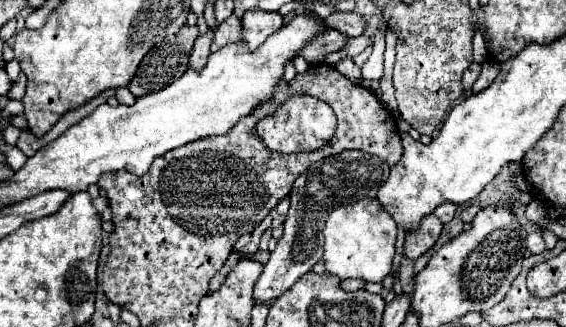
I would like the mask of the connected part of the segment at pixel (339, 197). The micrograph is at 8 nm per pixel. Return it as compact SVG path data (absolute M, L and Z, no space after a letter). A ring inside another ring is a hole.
M346 150L338 156L324 158L322 162L314 162L296 182L290 194L292 206L288 210L284 222L284 236L278 240L276 250L270 254L268 264L264 264L264 272L254 284L254 304L270 304L280 294L284 294L300 276L304 276L312 266L322 258L322 226L334 210L342 202L358 202L362 198L376 198L378 188L386 182L390 166L380 158L374 158L366 152Z

